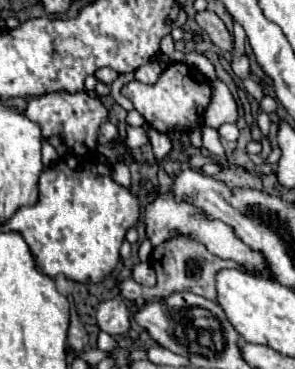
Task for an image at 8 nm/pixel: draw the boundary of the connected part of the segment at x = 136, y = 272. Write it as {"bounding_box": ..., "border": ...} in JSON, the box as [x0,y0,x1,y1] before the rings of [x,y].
{"bounding_box":[132,262,156,286],"border":[[[140,262],[138,266],[134,266],[132,276],[134,276],[134,280],[138,284],[144,284],[144,286],[154,286],[156,284],[156,274],[154,274],[154,270],[146,262]]]}

